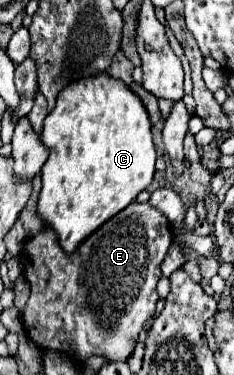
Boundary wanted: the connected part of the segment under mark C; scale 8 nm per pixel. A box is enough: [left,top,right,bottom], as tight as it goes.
[37,73,157,253]

